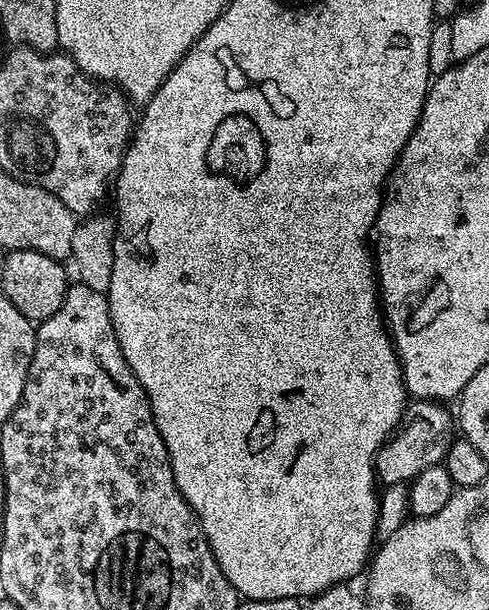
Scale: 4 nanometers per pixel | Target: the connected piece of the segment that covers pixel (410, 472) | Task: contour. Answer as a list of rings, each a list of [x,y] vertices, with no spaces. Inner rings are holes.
[[[413,400],[406,405],[401,425],[375,455],[375,473],[385,486],[412,483],[423,468],[444,463],[449,445],[455,440],[455,418],[441,406],[437,400]]]

